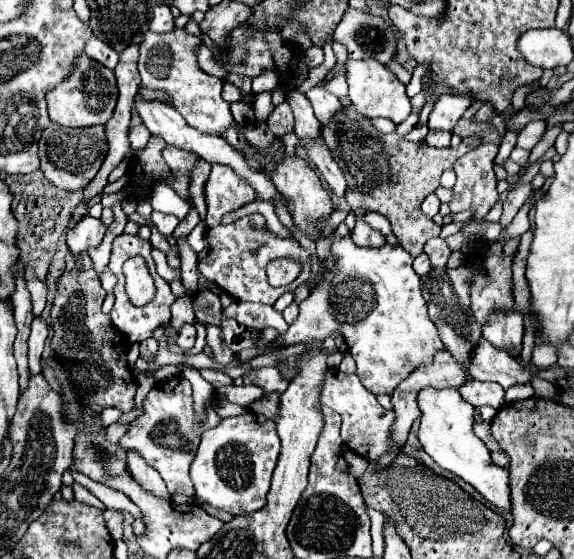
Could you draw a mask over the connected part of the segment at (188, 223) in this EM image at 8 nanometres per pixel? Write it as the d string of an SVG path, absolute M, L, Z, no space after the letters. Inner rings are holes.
M191 204L191 212L189 212L181 222L179 222L179 226L175 228L173 236L175 236L175 238L185 238L185 236L191 234L191 230L193 230L197 224L199 224L199 214L197 214L195 206Z

